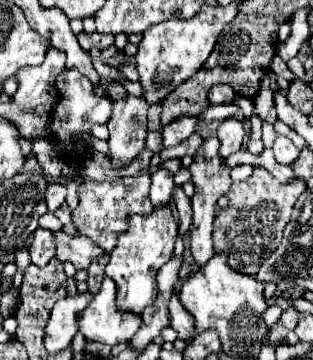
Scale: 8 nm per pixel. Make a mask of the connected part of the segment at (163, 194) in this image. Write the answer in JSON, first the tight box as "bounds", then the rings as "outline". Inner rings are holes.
{"bounds":[151,168,175,206],"outline":[[[157,168],[153,174],[151,174],[151,202],[153,206],[169,206],[171,204],[171,194],[173,194],[173,188],[175,188],[175,182],[173,182],[173,174],[165,168]]]}

